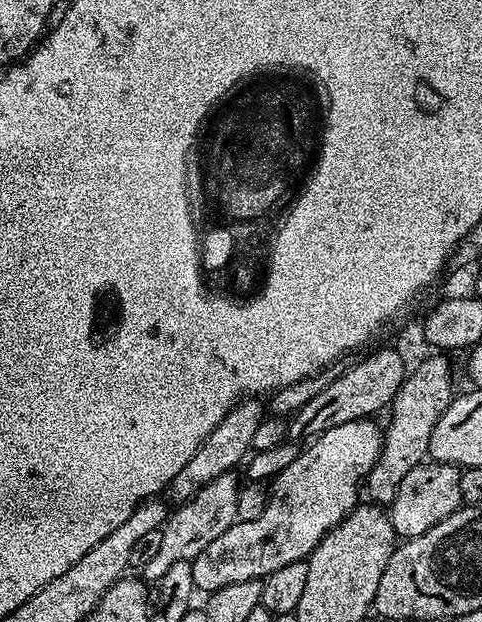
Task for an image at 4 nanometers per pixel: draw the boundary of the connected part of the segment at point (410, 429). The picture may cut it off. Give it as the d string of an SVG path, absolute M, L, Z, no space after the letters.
M433 353L417 368L406 374L401 388L397 390L391 406L388 408L389 428L386 426L381 441L381 452L375 465L369 471L369 478L364 480L363 487L369 495L368 502L374 505L388 505L395 501L403 477L411 473L419 464L426 462L431 445L431 433L447 405L455 397L453 391L453 371L444 354Z

